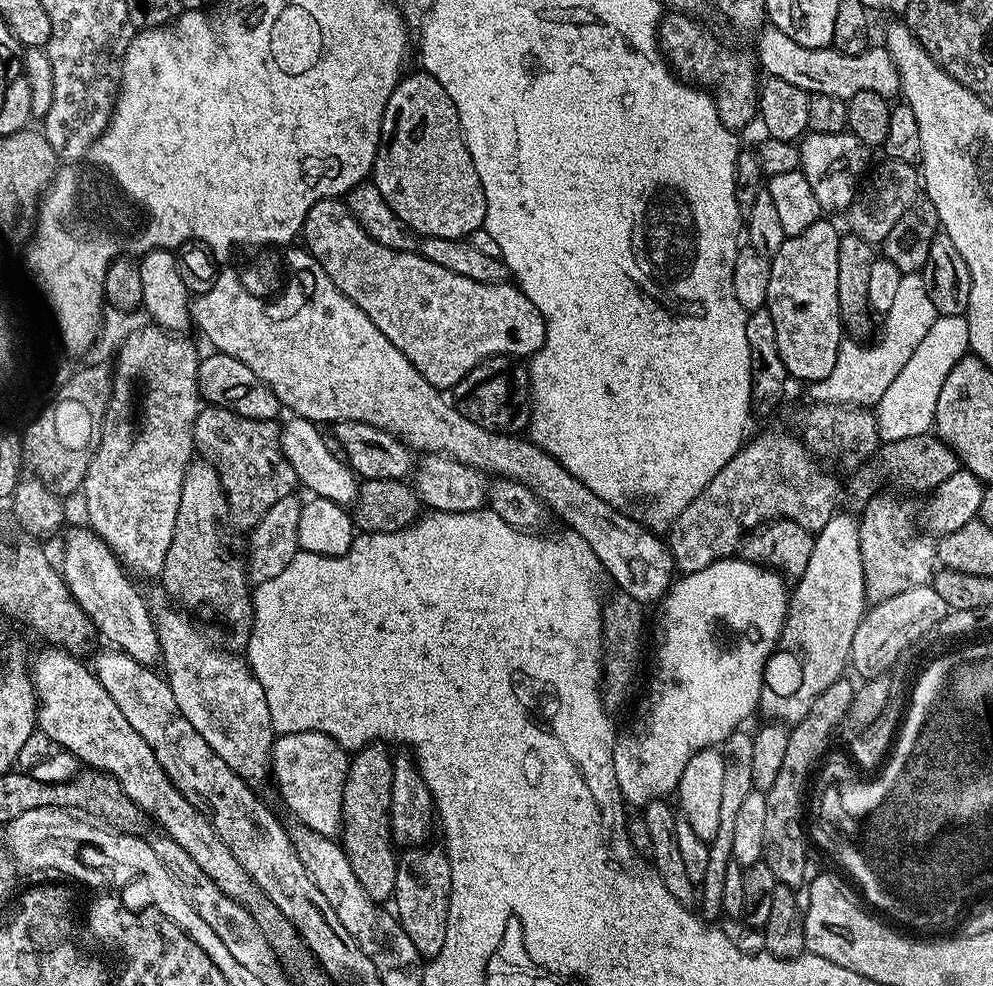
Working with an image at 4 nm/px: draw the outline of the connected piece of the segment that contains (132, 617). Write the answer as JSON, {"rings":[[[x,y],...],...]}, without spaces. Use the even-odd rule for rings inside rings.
{"rings":[[[85,530],[69,534],[64,544],[62,575],[78,606],[82,606],[90,618],[93,629],[99,635],[101,632],[111,647],[119,648],[139,664],[152,666],[161,659],[160,639],[156,633],[153,613],[148,613],[139,590],[132,585],[133,577],[95,532]]]}

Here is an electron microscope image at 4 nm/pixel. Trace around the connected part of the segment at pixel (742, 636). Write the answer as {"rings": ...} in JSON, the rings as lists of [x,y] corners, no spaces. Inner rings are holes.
{"rings":[[[729,558],[719,560],[710,566],[706,566],[697,572],[689,572],[681,575],[668,589],[667,596],[659,601],[660,617],[656,620],[656,628],[660,631],[660,645],[656,648],[656,669],[652,672],[652,681],[648,684],[648,693],[640,700],[637,706],[637,716],[633,718],[632,725],[615,733],[614,743],[612,745],[612,759],[614,760],[614,770],[616,771],[615,784],[620,787],[620,795],[629,805],[639,804],[644,806],[649,801],[668,798],[675,793],[682,779],[682,770],[686,770],[686,762],[692,760],[694,754],[703,748],[716,748],[723,745],[724,739],[731,732],[737,731],[740,724],[753,711],[754,713],[760,707],[760,691],[763,688],[764,667],[767,660],[771,658],[775,650],[779,636],[782,634],[784,619],[788,616],[788,602],[790,599],[790,588],[785,577],[778,572],[773,572],[771,568],[766,568],[762,564],[751,564],[749,560],[739,558]]]}

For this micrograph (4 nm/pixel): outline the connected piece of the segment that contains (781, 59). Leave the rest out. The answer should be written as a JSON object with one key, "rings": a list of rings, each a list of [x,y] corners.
{"rings":[[[768,26],[759,33],[756,40],[756,60],[759,71],[765,77],[782,78],[809,94],[830,94],[834,98],[847,100],[862,90],[882,94],[889,98],[900,92],[900,75],[890,58],[887,48],[869,46],[862,54],[842,54],[834,47],[807,48],[798,46],[794,38],[786,38],[782,30]]]}

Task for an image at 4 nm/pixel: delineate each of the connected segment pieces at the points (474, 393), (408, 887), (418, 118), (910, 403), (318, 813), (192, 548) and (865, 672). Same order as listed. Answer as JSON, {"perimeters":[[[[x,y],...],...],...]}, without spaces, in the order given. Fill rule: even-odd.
{"perimeters":[[[[492,356],[483,360],[456,383],[450,396],[462,415],[491,432],[523,433],[532,418],[532,386],[528,369],[519,359],[510,356]]],[[[417,846],[399,853],[396,862],[396,894],[394,915],[410,934],[417,957],[431,958],[442,950],[446,942],[448,899],[450,898],[450,866],[448,853],[443,847]]],[[[416,70],[413,76],[405,75],[390,94],[390,102],[386,102],[384,107],[380,145],[370,180],[378,194],[386,198],[390,210],[394,210],[394,214],[398,214],[400,221],[417,237],[463,240],[471,237],[474,230],[484,227],[488,199],[464,141],[458,110],[454,102],[450,102],[450,94],[446,94],[446,90],[442,90],[440,83],[428,72]]],[[[937,315],[934,325],[918,342],[913,356],[903,366],[901,373],[890,382],[889,389],[874,405],[876,425],[881,443],[902,441],[929,433],[935,425],[939,391],[950,370],[969,353],[969,322],[965,315]]],[[[285,732],[275,737],[272,746],[271,779],[284,799],[297,825],[336,838],[341,835],[342,790],[348,773],[349,753],[334,738],[321,732]]],[[[203,458],[193,459],[182,482],[178,518],[174,522],[170,550],[166,550],[166,562],[164,569],[160,571],[159,579],[164,580],[165,590],[174,599],[181,600],[176,602],[185,609],[191,610],[197,617],[209,616],[214,623],[220,624],[221,630],[224,631],[223,643],[230,646],[231,651],[237,654],[247,649],[252,633],[252,592],[246,567],[246,540],[239,534],[241,535],[233,521],[232,512],[228,509],[228,499],[224,497],[224,487],[215,466]]],[[[931,583],[914,586],[914,590],[902,590],[884,602],[871,605],[865,611],[858,630],[854,630],[854,640],[849,646],[851,671],[854,670],[860,678],[883,676],[888,667],[911,646],[915,640],[923,638],[927,632],[931,633],[946,618],[950,609],[946,602],[942,602],[938,590],[934,590]]]]}

